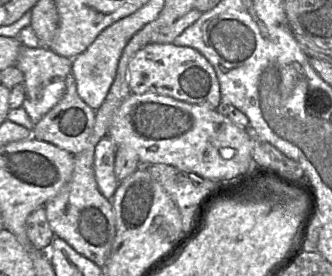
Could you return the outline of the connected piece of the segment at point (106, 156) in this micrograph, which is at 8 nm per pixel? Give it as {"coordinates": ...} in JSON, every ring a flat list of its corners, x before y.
{"coordinates":[[104,136,94,150,94,175,102,195,111,200,119,181,115,176,116,144,110,136]]}

